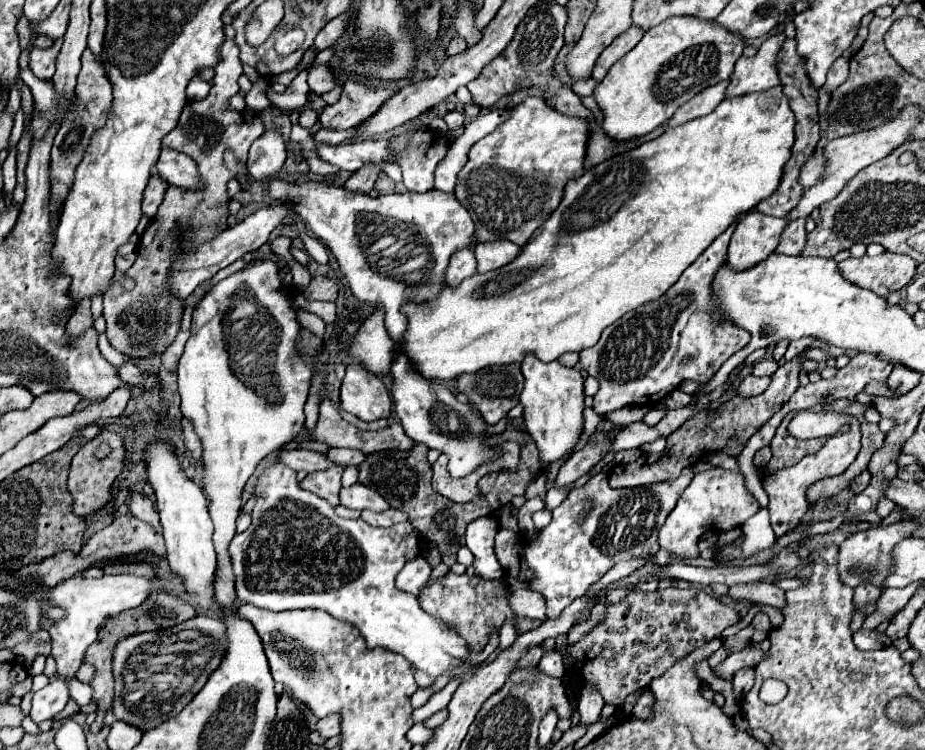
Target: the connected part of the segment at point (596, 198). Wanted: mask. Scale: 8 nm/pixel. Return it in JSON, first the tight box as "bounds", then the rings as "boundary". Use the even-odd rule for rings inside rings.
{"bounds":[401,85,795,379],"boundary":[[[777,85],[767,91],[759,91],[759,93],[747,93],[747,95],[733,97],[733,99],[727,97],[709,115],[697,117],[697,119],[687,121],[677,127],[671,127],[661,137],[647,141],[627,153],[615,155],[615,157],[607,159],[605,163],[591,167],[581,177],[575,177],[567,183],[563,203],[551,213],[547,223],[543,223],[543,227],[539,227],[539,231],[535,231],[535,235],[527,241],[527,245],[523,245],[519,257],[515,261],[511,261],[507,267],[489,271],[485,275],[477,273],[471,279],[465,279],[455,291],[451,287],[445,287],[441,291],[439,299],[435,299],[431,303],[425,303],[425,305],[407,303],[403,307],[403,313],[407,313],[407,317],[409,317],[409,329],[405,331],[405,335],[401,339],[401,347],[405,349],[405,353],[417,367],[417,371],[421,371],[427,379],[453,379],[463,373],[475,373],[475,371],[479,371],[483,367],[491,367],[491,365],[519,363],[525,357],[525,353],[535,353],[541,361],[549,363],[549,361],[559,359],[567,351],[581,351],[581,349],[593,347],[599,341],[599,337],[607,325],[615,323],[625,313],[635,311],[639,305],[659,299],[681,277],[681,273],[703,253],[703,249],[707,249],[711,245],[711,241],[719,233],[723,233],[731,223],[735,223],[735,219],[741,213],[747,213],[749,209],[753,209],[761,199],[771,197],[771,193],[779,187],[779,179],[783,177],[783,169],[785,169],[787,161],[791,159],[793,143],[795,143],[795,115],[789,107],[789,97],[783,93],[781,85]]]}

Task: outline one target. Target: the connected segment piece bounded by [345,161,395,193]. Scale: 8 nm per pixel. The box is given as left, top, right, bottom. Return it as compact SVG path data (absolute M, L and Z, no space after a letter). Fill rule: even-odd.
M385 161L385 163L367 163L365 167L361 167L359 171L355 171L347 183L345 183L345 189L351 189L351 191L363 191L363 193L369 193L379 177L379 173L383 171L385 165L393 165L395 161Z

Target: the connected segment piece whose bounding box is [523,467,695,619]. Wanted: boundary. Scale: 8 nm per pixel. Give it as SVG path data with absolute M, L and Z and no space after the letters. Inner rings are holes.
M685 467L681 475L673 481L643 485L635 489L611 489L607 483L607 475L601 471L595 477L591 477L583 487L573 487L565 497L565 501L557 509L553 509L553 521L539 531L539 537L535 541L527 543L523 549L525 561L533 571L533 579L529 585L533 591L539 591L547 599L547 617L557 619L561 611L573 603L573 599L585 595L591 583L599 581L621 559L631 561L631 559L655 555L659 551L659 543L657 543L659 529L663 527L669 513L675 509L681 493L691 483L693 475L695 475L693 467ZM587 501L593 503L591 511L585 511L583 503Z

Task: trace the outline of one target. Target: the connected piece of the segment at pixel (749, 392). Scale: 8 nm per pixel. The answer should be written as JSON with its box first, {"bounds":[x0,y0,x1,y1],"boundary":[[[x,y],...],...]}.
{"bounds":[737,375,771,397],"boundary":[[[747,375],[747,377],[741,381],[741,385],[737,387],[737,393],[745,395],[745,397],[753,397],[753,395],[761,395],[769,385],[771,385],[771,377]]]}

